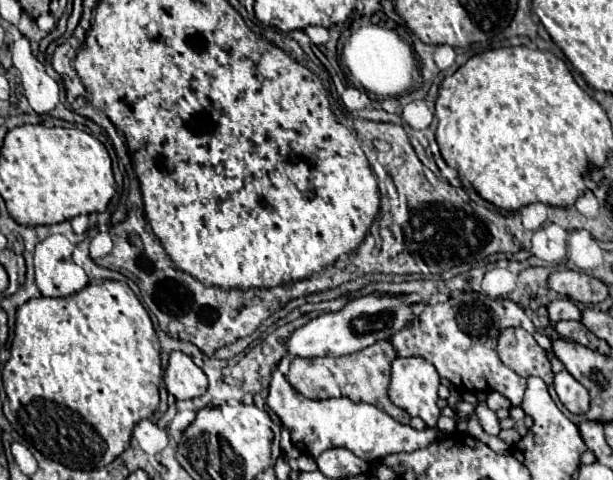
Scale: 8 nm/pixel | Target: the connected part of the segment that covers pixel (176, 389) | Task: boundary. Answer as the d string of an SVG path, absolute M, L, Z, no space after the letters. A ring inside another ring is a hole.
M182 351L170 353L170 363L164 373L164 385L176 399L194 399L206 393L208 379L204 371Z

